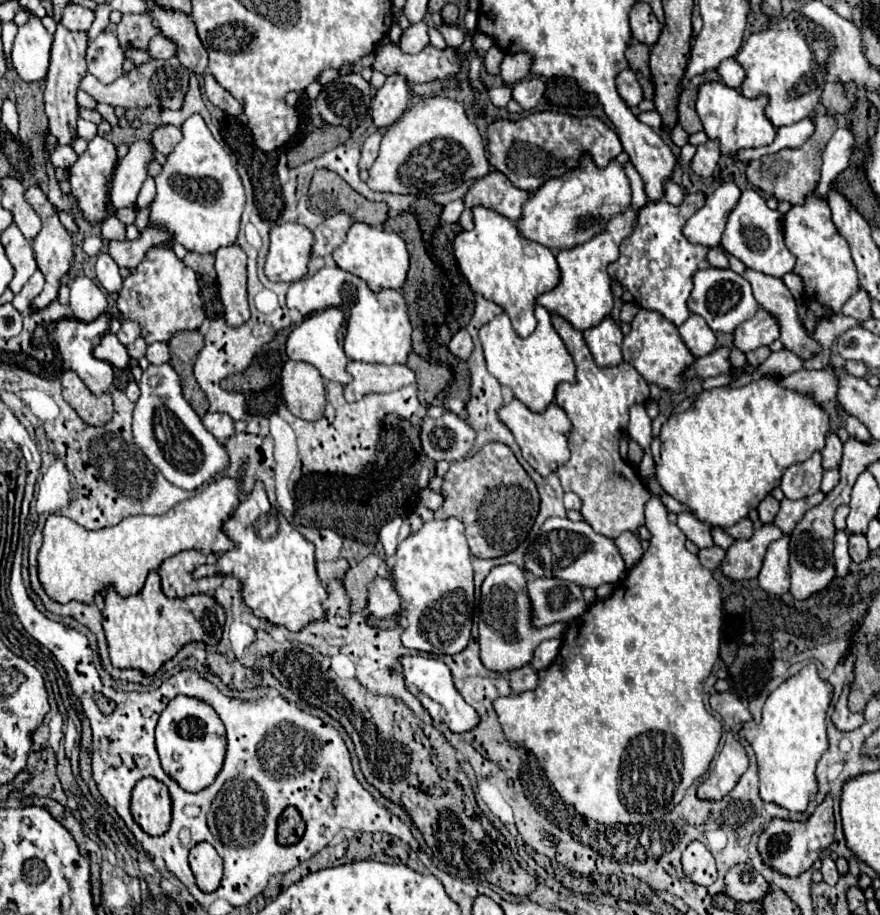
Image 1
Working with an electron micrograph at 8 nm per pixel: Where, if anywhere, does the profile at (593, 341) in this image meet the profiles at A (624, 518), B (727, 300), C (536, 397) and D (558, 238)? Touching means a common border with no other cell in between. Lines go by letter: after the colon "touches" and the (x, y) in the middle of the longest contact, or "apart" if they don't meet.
A: touches (593, 357)
B: apart
C: apart
D: apart

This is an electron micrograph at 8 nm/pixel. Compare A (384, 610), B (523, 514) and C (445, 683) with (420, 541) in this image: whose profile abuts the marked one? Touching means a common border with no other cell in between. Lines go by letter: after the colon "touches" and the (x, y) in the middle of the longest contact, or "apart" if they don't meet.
A: touches (397, 593)
B: touches (464, 530)
C: touches (426, 654)

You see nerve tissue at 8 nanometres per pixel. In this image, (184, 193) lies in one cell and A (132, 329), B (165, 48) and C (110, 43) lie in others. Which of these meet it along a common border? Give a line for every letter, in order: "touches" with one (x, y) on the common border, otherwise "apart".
A: apart
B: apart
C: apart

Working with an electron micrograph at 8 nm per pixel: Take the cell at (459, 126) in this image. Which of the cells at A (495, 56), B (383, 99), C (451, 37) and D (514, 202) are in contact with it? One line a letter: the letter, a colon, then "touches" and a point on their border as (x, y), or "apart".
A: apart
B: touches (398, 118)
C: apart
D: touches (482, 176)

